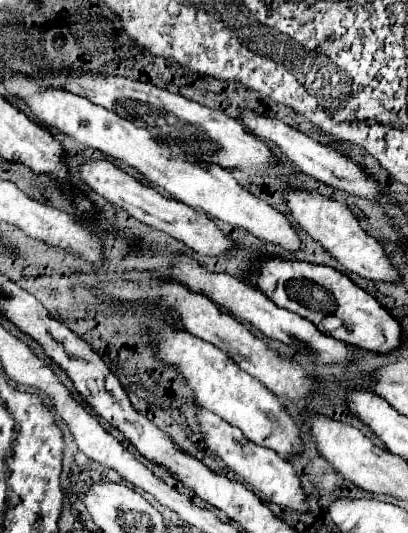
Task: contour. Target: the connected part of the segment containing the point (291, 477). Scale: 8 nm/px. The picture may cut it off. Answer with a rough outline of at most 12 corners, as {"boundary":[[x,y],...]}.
{"boundary":[[198,408],[210,452],[266,502],[308,512],[290,460]]}

